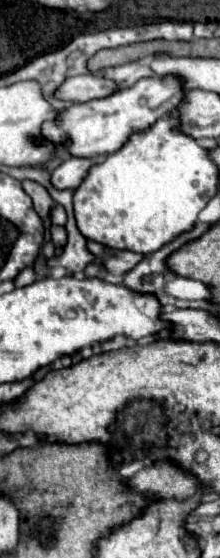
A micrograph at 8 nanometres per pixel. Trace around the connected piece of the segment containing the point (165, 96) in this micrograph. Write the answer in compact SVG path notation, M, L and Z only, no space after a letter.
M175 75L139 79L129 89L121 89L105 99L93 99L87 103L71 105L63 109L55 121L47 121L47 125L43 125L43 139L63 143L67 141L67 137L71 137L69 151L71 155L75 155L51 173L51 183L57 189L77 189L87 177L91 165L95 163L95 159L89 157L103 157L119 151L133 133L147 131L157 119L173 113L185 99L183 83L185 79Z

